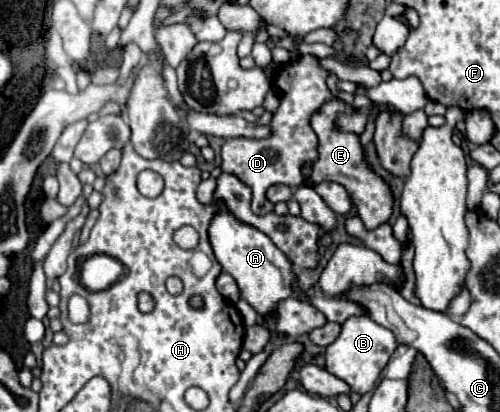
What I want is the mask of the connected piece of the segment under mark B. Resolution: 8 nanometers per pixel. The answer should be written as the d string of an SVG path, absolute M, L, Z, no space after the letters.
M365 314L351 316L341 324L341 332L335 338L335 342L331 342L325 350L327 372L341 378L343 382L349 384L353 392L363 396L375 386L377 378L381 376L381 370L387 366L395 348L397 348L397 340L389 328L379 326Z

